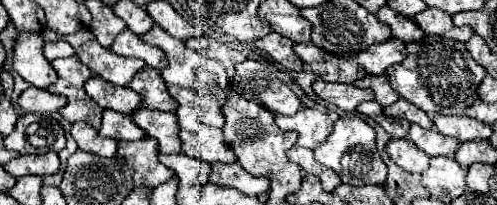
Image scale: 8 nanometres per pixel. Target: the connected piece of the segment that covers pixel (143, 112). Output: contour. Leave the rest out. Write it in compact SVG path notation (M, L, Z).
M142 107L132 115L132 119L146 131L148 137L158 141L160 153L180 153L180 127L174 113Z

